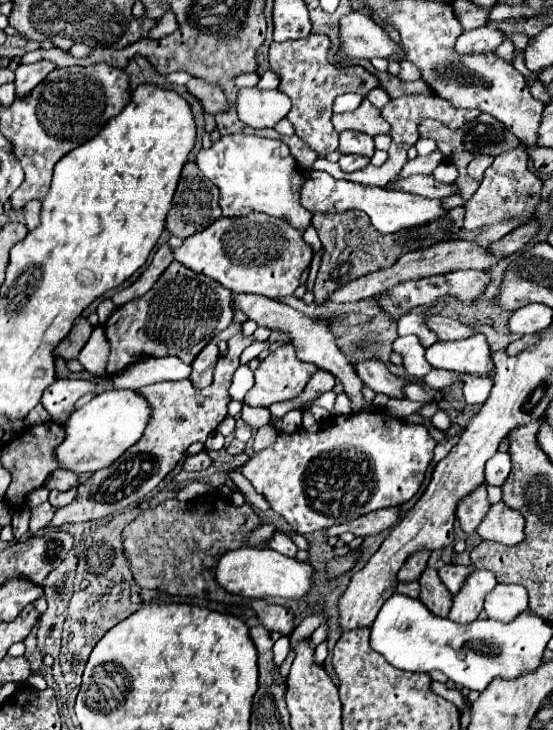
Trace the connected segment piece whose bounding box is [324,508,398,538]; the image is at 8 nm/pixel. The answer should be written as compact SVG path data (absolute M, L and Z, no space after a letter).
M388 508L388 510L376 510L368 514L364 514L364 518L356 518L356 522L348 522L348 524L340 524L340 526L332 526L328 530L324 530L324 536L340 536L342 532L352 532L356 536L372 536L378 534L382 530L388 530L392 524L396 524L398 520L398 508Z

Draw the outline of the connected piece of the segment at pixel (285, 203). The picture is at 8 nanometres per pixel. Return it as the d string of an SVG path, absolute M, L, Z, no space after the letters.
M222 136L210 148L202 148L196 154L196 164L202 174L218 186L220 208L226 218L248 216L250 212L262 212L274 218L284 218L294 230L304 232L310 226L312 214L300 206L302 174L296 174L296 160L282 140L270 140L260 136Z

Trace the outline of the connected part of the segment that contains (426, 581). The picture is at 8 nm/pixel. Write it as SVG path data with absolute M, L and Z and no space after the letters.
M426 568L422 578L422 592L420 592L420 602L438 618L446 618L448 610L452 606L452 594L448 592L448 588L440 582L438 572L434 568Z

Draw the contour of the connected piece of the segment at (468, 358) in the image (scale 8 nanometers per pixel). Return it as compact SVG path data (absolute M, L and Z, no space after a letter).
M482 332L460 342L436 342L426 348L426 360L434 368L454 370L472 376L494 376L496 368L490 358L490 348Z

